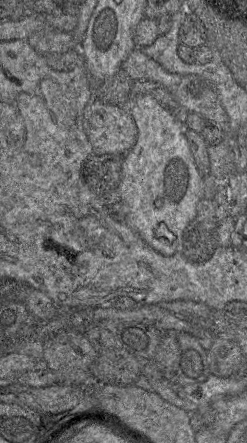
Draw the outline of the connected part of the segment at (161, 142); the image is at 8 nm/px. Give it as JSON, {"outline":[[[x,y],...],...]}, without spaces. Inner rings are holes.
{"outline":[[[149,94],[140,95],[127,106],[137,127],[137,141],[122,160],[118,191],[125,207],[124,222],[146,244],[164,256],[180,251],[182,236],[188,224],[196,217],[198,202],[203,198],[202,178],[195,165],[184,123],[178,122],[172,113],[162,107]]]}

